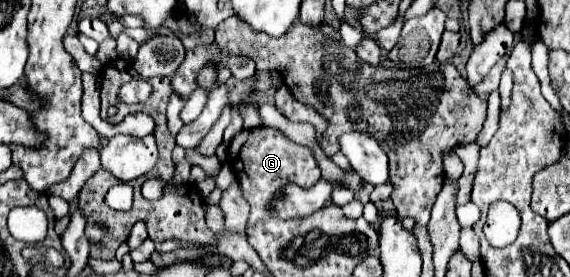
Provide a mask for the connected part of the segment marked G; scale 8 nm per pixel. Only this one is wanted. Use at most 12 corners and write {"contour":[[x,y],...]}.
{"contour":[[266,125],[242,129],[226,161],[252,207],[274,217],[288,183],[308,189],[320,167],[308,147]]}

